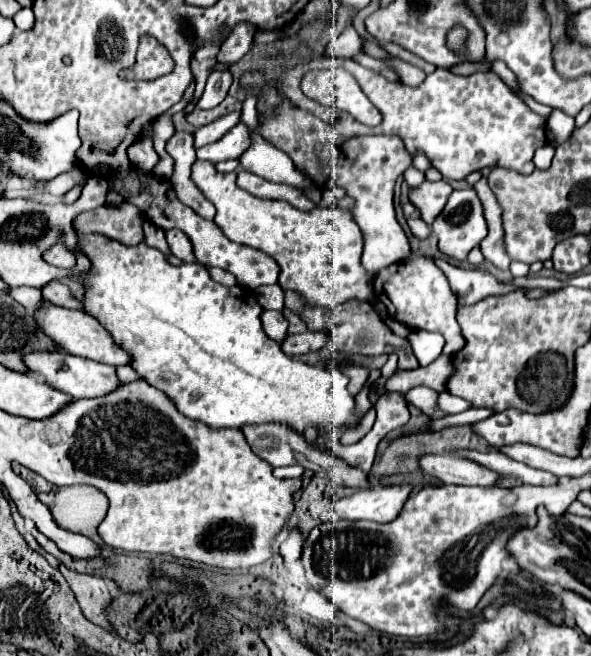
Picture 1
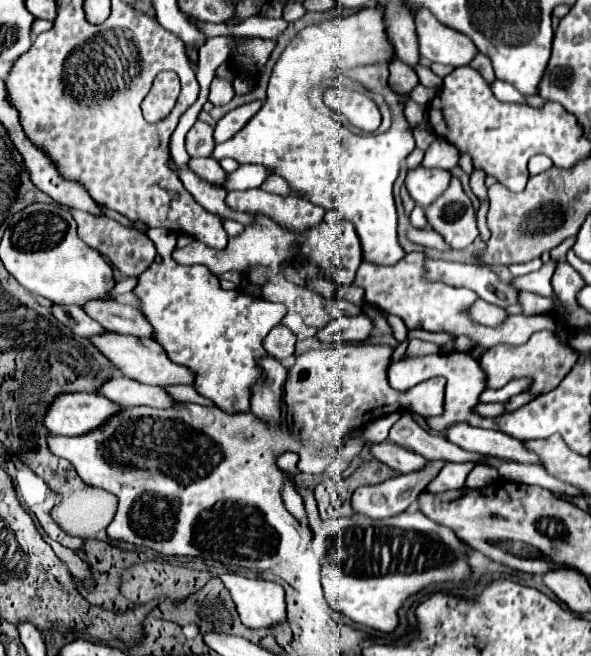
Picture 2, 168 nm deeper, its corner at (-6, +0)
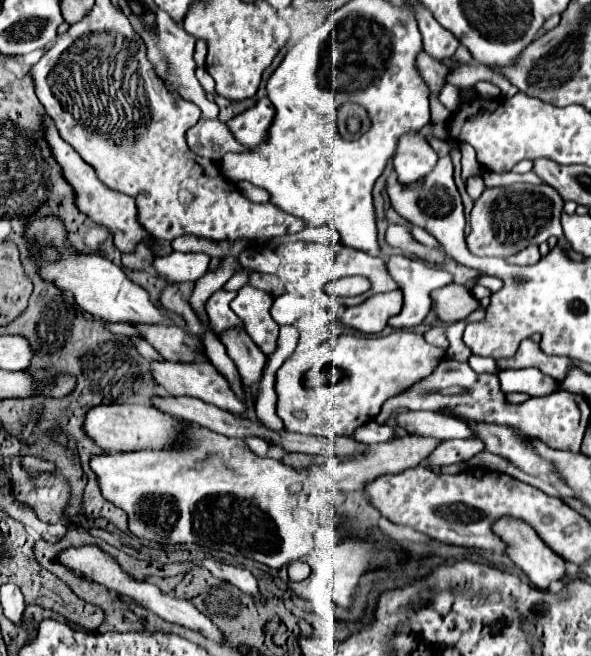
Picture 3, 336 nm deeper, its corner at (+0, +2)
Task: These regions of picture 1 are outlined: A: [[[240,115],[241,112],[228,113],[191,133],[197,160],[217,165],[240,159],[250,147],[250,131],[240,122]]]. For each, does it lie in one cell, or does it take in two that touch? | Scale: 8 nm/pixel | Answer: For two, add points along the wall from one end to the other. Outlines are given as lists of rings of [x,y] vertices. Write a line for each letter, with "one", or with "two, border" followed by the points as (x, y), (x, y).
A: two, border (239, 122), (220, 138), (195, 149)

